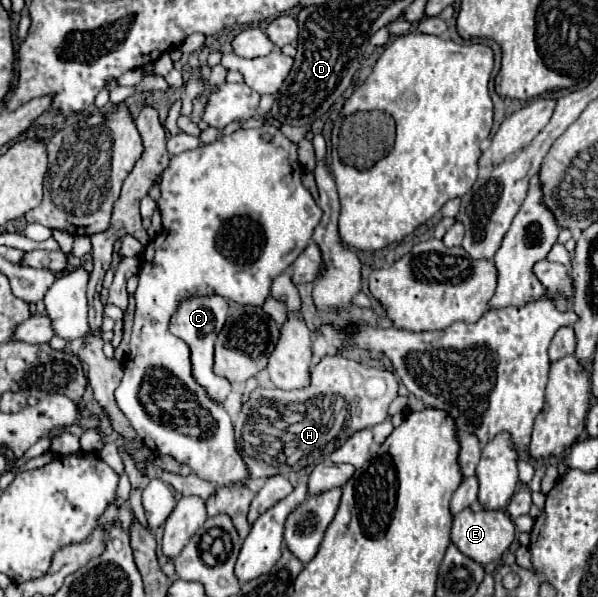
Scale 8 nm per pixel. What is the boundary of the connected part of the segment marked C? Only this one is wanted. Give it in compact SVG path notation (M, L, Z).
M192 295L186 297L184 301L180 301L176 313L170 319L170 331L184 339L190 345L190 359L192 359L192 369L196 375L196 381L208 391L208 395L212 395L212 399L224 403L224 399L230 393L230 383L224 377L218 377L212 371L212 355L214 355L214 341L222 329L222 325L226 323L228 317L228 303L224 297L220 295Z

